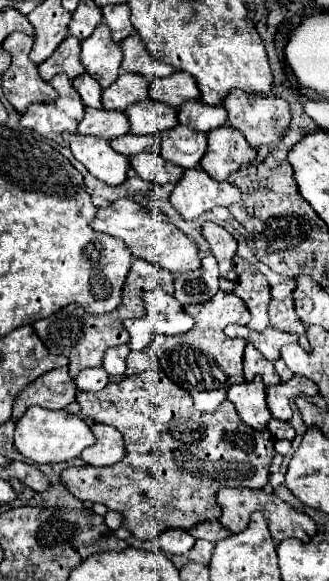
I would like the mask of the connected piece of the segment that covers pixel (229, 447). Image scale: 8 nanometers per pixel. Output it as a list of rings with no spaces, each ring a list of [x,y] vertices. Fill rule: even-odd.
[[[161,369],[131,375],[121,383],[109,383],[97,393],[79,391],[77,401],[81,405],[81,413],[89,421],[105,423],[121,431],[127,443],[127,455],[117,465],[109,467],[69,467],[61,475],[63,483],[79,501],[103,503],[109,509],[123,513],[123,527],[129,529],[137,539],[155,539],[159,533],[177,527],[189,531],[199,521],[219,519],[221,507],[215,501],[215,493],[219,487],[263,489],[263,485],[267,483],[269,465],[275,457],[273,433],[267,429],[255,431],[253,427],[247,427],[239,419],[233,403],[229,403],[227,399],[211,415],[197,411],[193,407],[191,395],[175,385]]]

